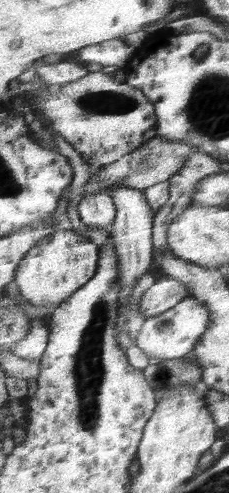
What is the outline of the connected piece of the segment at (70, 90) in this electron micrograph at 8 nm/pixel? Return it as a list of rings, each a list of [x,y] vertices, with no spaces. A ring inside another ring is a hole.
[[[102,70],[67,85],[48,85],[41,97],[30,101],[33,108],[43,111],[51,129],[58,131],[90,164],[112,165],[159,133],[157,108],[147,94]]]

